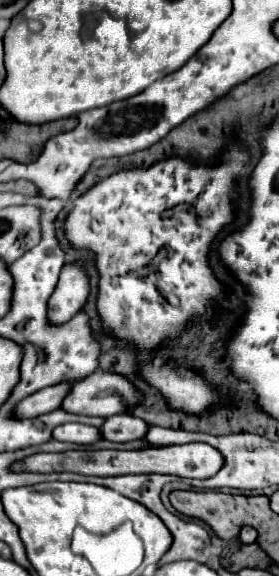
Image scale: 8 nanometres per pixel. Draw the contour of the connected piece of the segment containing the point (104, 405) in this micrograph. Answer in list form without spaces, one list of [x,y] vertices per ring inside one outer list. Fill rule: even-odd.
[[[95,370],[91,376],[75,382],[69,394],[63,398],[61,408],[71,414],[83,416],[115,416],[133,408],[139,402],[139,394],[133,384],[113,372]],[[115,412],[115,414],[95,414]]]

